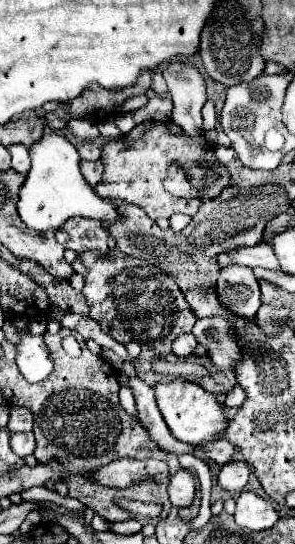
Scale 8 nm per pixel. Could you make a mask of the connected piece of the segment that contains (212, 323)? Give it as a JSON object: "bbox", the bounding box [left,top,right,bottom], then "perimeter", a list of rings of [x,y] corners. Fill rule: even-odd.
{"bbox":[191,318,241,368],"perimeter":[[[201,318],[195,322],[191,332],[199,344],[209,348],[209,356],[217,368],[235,368],[241,358],[241,350],[237,346],[237,336],[225,318]]]}

